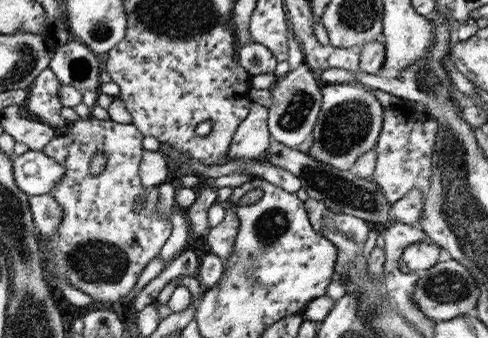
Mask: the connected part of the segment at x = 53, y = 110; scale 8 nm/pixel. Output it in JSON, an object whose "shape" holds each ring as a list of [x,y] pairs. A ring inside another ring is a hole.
{"shape":[[[44,68],[38,73],[31,86],[28,87],[23,103],[23,113],[48,125],[55,130],[62,128],[68,122],[60,116],[61,103],[58,99],[59,82],[50,68]]]}

